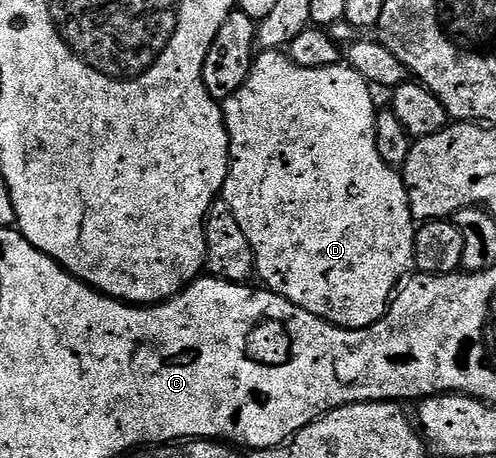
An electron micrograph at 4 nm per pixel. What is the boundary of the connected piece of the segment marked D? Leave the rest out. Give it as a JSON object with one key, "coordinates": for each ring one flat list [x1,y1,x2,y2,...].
{"coordinates":[[260,50,252,63,252,71,246,80,246,84,242,84,242,88,238,88,238,92,234,92,234,96,230,96,222,104,224,123,228,129,228,156,230,159,228,175,224,181,224,189,222,191,222,202,223,205,230,208,234,220,238,220,238,225,241,226,242,232,246,232,246,240,250,240,250,248,254,248,254,256,256,257,255,277,257,279,261,278,264,281,261,283,278,296,282,296,294,304,298,304,298,308,306,308,306,312,310,312,314,316,318,316,335,326,346,326,349,328,372,326,378,320,382,320,384,313,387,312,394,295,397,293,398,287,413,273,416,264,414,240,416,239,418,223,410,212,410,200,408,199,408,189,404,183,403,173,397,167,386,164,386,160,382,160,382,156,378,156,378,144,376,143,376,115,378,113,378,105,376,106,375,100,372,99,372,93,374,93,374,90,369,82,361,74,354,72,351,66,347,64,337,64,327,66,326,68,302,68,298,64,294,64,287,53,278,50]]}

